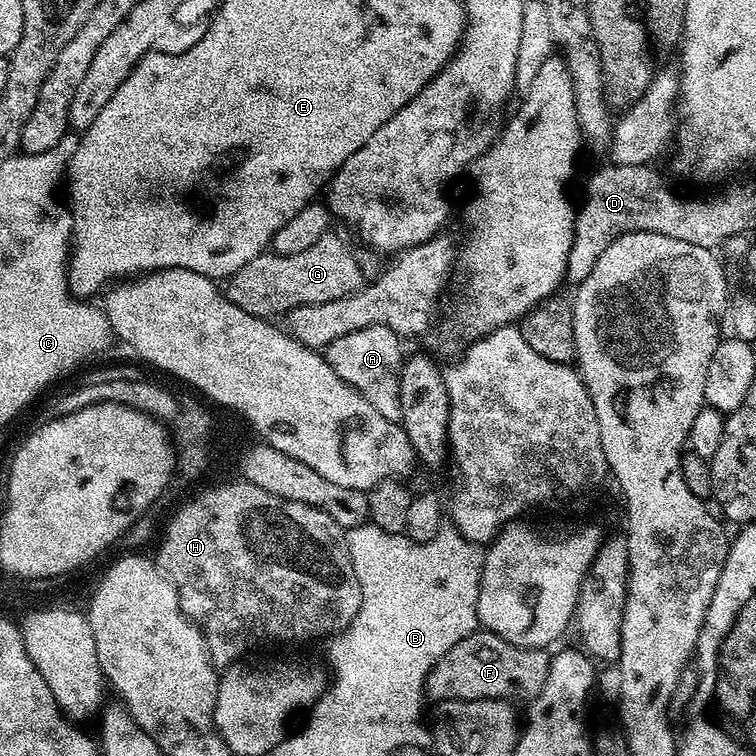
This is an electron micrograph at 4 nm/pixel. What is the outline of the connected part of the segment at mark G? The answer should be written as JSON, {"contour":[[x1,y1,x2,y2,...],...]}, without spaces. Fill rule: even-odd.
{"contour":[[330,230,318,238,314,246,299,254,265,254,246,262,242,270,227,277,226,295,231,304,246,310,246,314,276,318,279,312,288,314,303,304,344,297,360,289,365,282,364,268,353,246,342,235]]}

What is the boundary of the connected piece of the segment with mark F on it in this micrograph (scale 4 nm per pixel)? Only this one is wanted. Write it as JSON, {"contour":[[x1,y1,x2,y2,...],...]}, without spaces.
{"contour":[[477,630,462,642,450,646,430,670,424,683,427,699,441,700,507,700,532,702,546,686,549,653,542,648,523,648,506,642,493,632]]}

